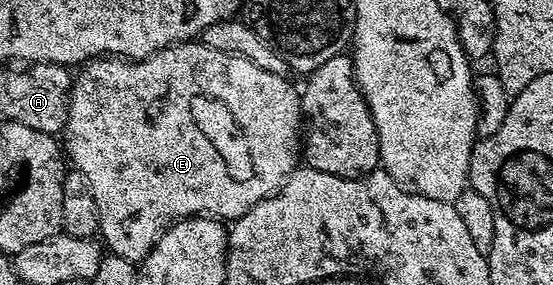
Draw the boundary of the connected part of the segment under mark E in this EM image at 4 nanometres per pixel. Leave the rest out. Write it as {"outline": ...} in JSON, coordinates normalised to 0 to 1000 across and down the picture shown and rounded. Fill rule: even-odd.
{"outline":[[[360,137],[307,158],[269,193],[259,214],[233,214],[221,200],[199,196],[175,200],[170,214],[156,218],[134,260],[128,291],[128,344],[121,379],[121,428],[110,470],[110,505],[119,561],[132,582],[134,604],[145,607],[156,628],[157,653],[165,663],[179,758],[177,828],[184,856],[210,902],[239,923],[255,923],[266,905],[273,870],[288,849],[288,828],[333,761],[387,761],[405,782],[416,782],[443,754],[443,740],[450,740],[481,691],[497,688],[544,565],[544,326],[523,288],[519,270],[494,263],[494,249],[477,249],[465,235],[465,221],[450,221],[441,200],[414,193],[407,179],[385,179],[385,165],[371,165]]]}

